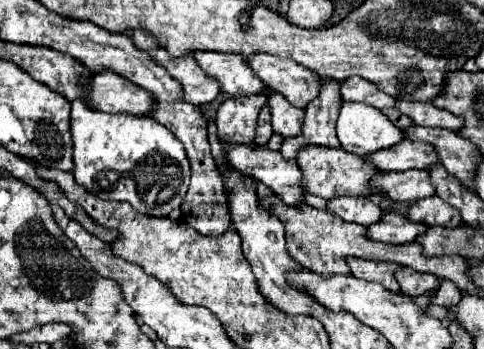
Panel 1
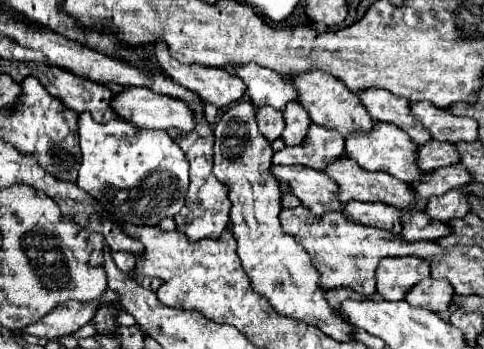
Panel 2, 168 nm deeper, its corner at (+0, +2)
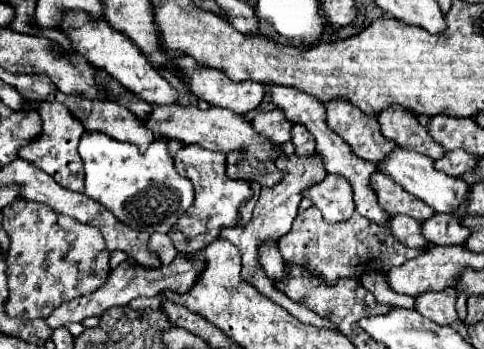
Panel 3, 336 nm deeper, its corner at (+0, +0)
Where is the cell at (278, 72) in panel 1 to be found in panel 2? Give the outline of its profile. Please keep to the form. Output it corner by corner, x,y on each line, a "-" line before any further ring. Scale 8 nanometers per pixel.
312,70
310,74
302,74
302,78
292,78
292,82
294,82
294,86
298,86
300,104
306,108
306,112
310,114
314,124
336,130
344,138
348,138
354,132
368,134
376,126
376,122
366,112
366,108
362,106
358,96
354,92
346,90
346,86
342,86
342,82
338,82
338,78
330,78
330,74

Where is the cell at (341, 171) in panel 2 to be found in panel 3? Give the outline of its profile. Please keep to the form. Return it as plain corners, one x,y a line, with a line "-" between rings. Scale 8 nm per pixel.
374,172
370,186
376,192
378,204
388,214
406,214
416,218
418,222
424,222
434,214
434,210
428,204
406,192
400,184
396,184
390,176
384,176
382,172

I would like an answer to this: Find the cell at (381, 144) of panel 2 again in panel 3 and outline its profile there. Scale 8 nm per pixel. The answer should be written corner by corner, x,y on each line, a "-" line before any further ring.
394,148
386,160
380,160
376,164
376,170
390,176
394,182
398,182
406,192
418,196
422,202
426,202
428,206
432,206
436,212
452,212
462,200
464,200
464,194
468,192
468,184
462,182
460,178
452,178
452,176
446,176
444,172
438,172
434,170
432,166
434,160
430,160
428,156
424,154
418,154
418,152
410,152
410,150
404,150
404,148

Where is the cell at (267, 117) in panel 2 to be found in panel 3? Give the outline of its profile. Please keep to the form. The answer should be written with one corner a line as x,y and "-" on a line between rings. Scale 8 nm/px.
280,110
256,114
256,118
252,120
252,126
260,136
266,136
270,142
278,146
290,140
292,122
288,122

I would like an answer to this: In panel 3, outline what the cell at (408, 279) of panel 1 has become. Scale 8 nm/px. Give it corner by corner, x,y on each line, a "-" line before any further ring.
444,288
442,292
426,292
416,296
414,308
436,324
452,324
456,320
456,296
458,294
454,288

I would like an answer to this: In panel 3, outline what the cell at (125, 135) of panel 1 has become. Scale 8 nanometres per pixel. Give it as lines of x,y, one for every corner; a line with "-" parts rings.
84,132
78,152
86,170
84,194
104,204
108,212
134,230
168,232
194,200
190,180
174,168
166,138
156,138
148,150
140,154
134,144
110,140
110,136
102,136
102,132

